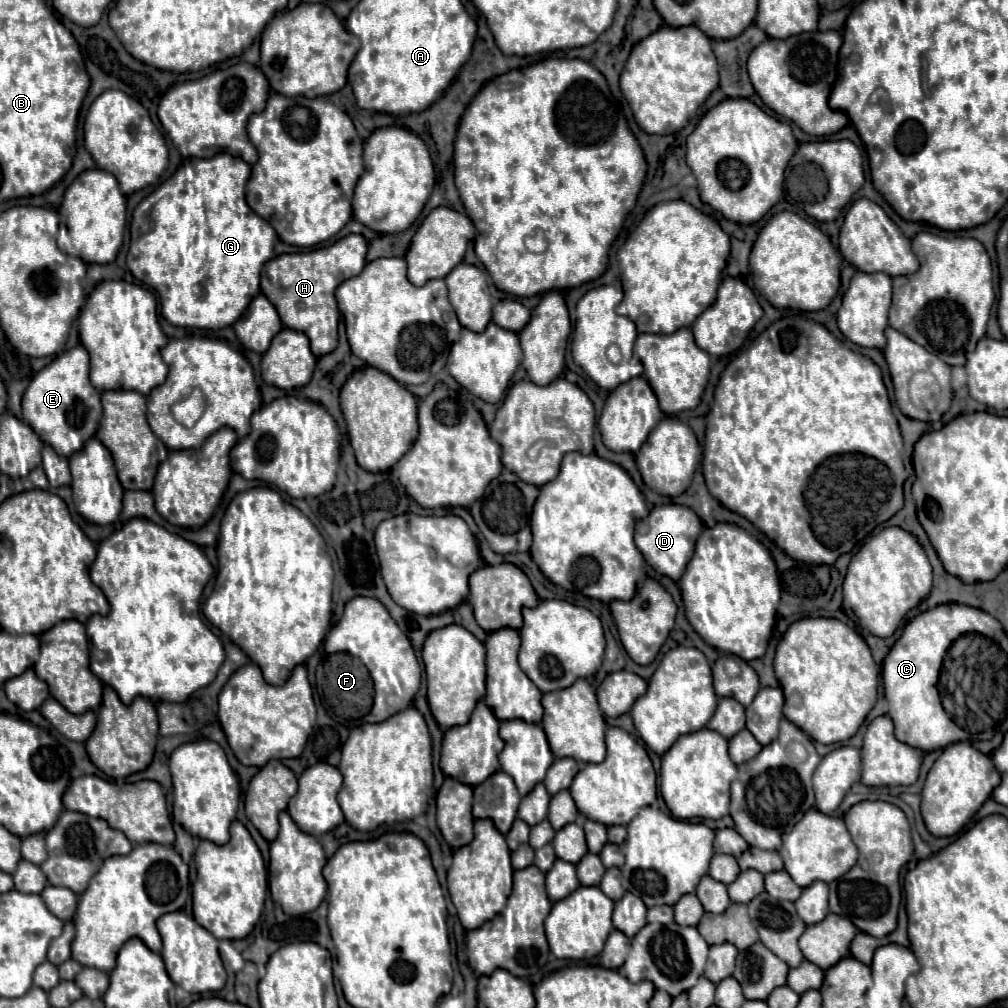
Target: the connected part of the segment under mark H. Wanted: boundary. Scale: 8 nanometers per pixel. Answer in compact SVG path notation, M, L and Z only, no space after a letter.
M348 234L346 238L308 252L280 254L264 264L260 274L262 294L272 300L278 316L286 328L304 332L312 344L316 356L332 352L338 344L338 322L340 310L334 298L334 290L346 278L356 276L366 264L368 244L362 234Z

